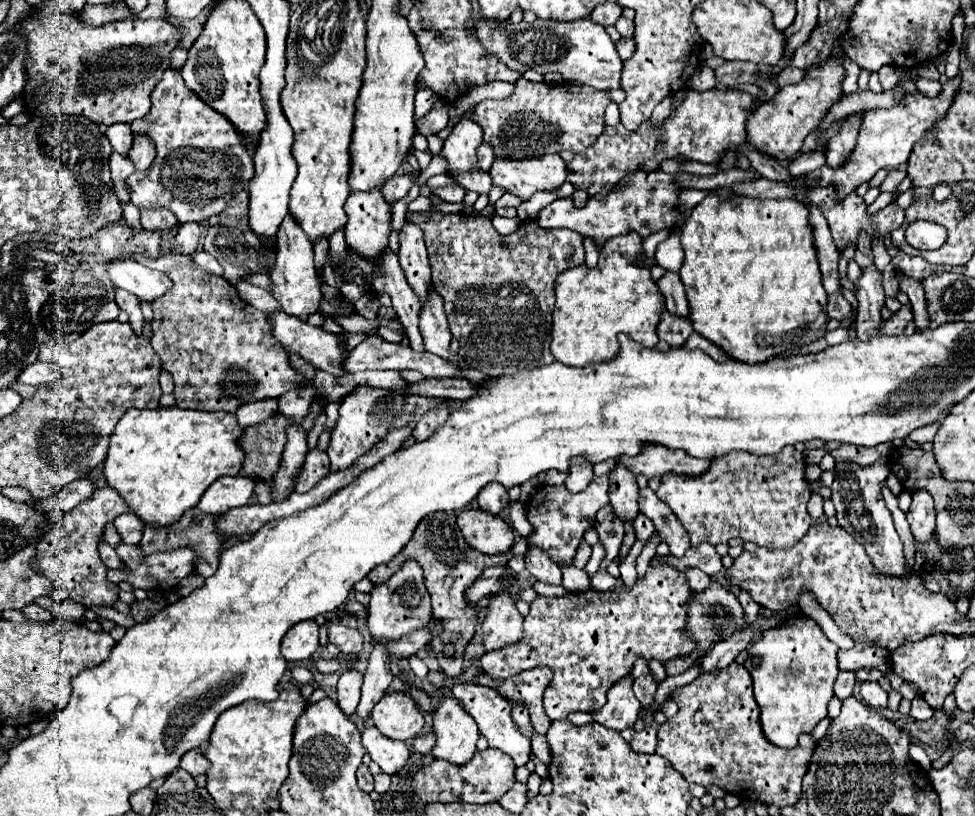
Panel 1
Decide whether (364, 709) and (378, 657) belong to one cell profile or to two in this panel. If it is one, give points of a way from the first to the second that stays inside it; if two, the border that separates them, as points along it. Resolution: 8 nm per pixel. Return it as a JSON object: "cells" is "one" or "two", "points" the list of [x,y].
{"cells":"one","points":[[371,683]]}

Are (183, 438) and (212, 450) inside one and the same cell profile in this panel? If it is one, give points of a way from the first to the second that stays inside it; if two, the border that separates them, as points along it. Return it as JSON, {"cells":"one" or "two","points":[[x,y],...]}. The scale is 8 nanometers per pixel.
{"cells":"one","points":[[203,438]]}

